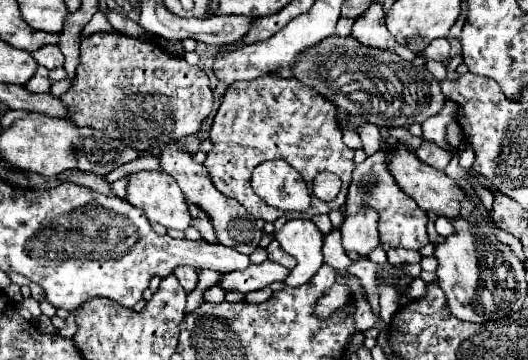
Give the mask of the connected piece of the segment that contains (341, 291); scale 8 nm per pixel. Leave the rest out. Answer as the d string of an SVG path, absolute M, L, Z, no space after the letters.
M335 283L335 285L319 299L315 313L317 313L319 319L327 319L331 311L335 311L335 309L347 305L349 301L351 301L351 291L349 291L345 285Z

